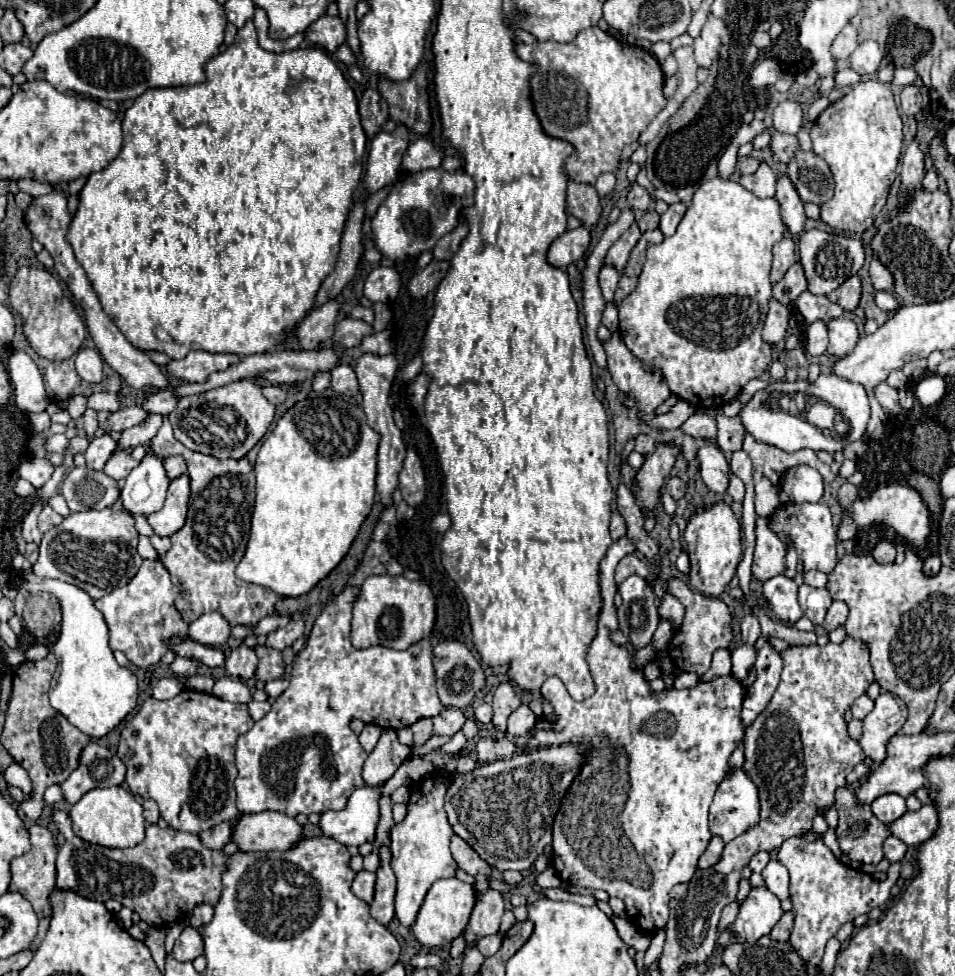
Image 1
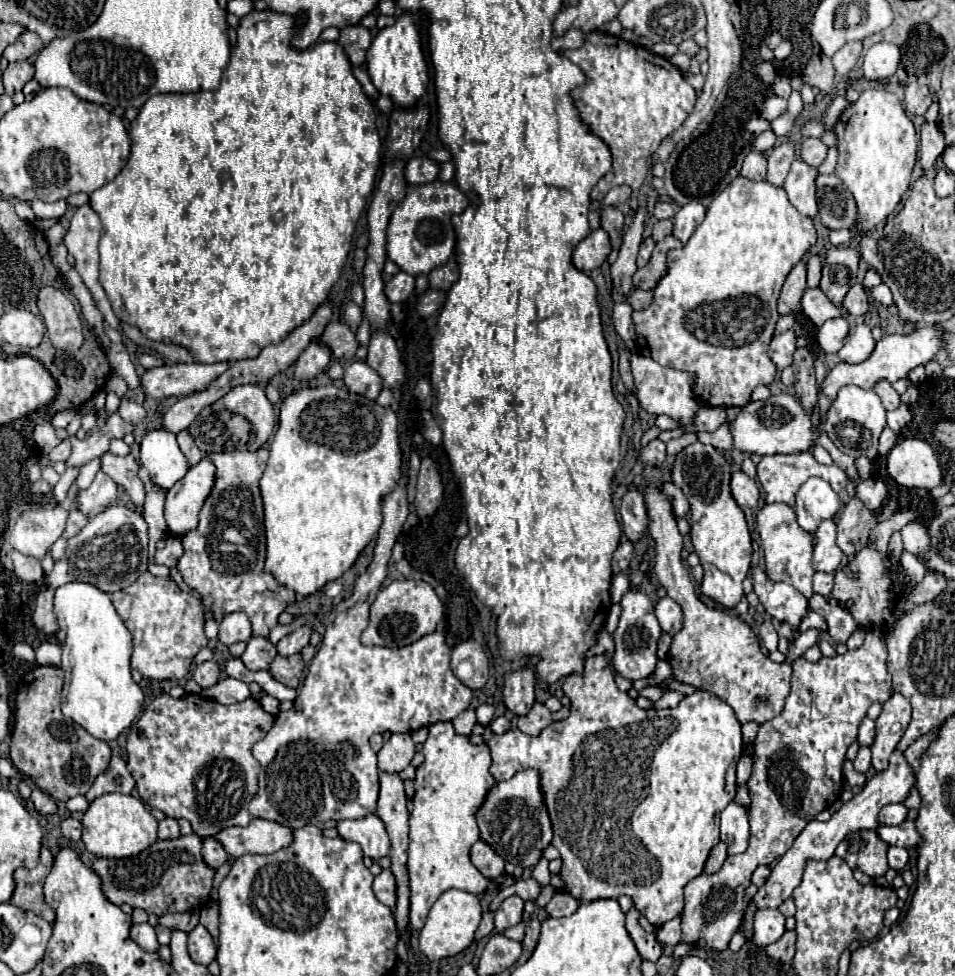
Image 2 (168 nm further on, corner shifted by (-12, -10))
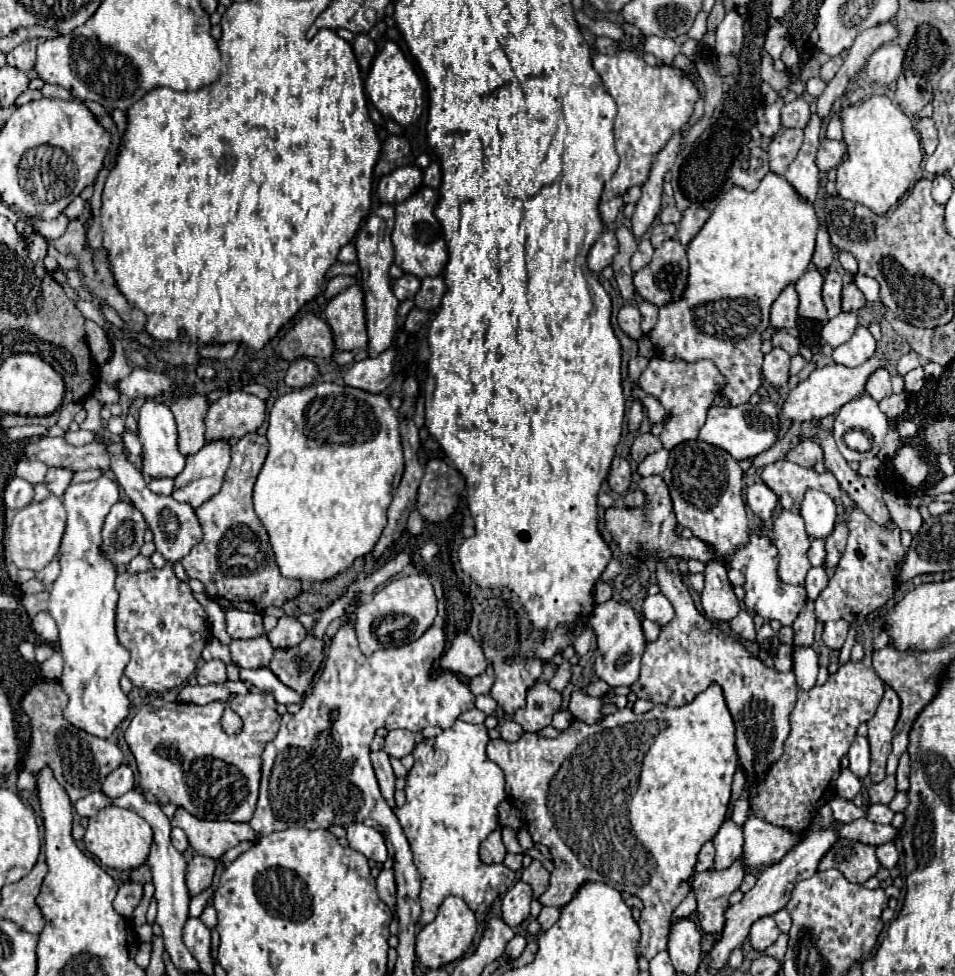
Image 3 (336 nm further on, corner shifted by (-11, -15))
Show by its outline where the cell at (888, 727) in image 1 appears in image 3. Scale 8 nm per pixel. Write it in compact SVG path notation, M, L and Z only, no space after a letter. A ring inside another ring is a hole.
M891 687L885 689L885 695L875 711L875 715L867 721L869 725L869 745L871 745L871 771L869 777L873 783L879 783L885 779L885 761L891 753L891 739L893 729L899 719L899 697Z

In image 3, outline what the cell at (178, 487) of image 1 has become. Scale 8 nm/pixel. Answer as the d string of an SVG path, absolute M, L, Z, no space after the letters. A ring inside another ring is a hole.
M205 443L201 451L187 457L185 469L175 477L173 499L193 509L207 503L219 493L225 471L229 467L229 443Z

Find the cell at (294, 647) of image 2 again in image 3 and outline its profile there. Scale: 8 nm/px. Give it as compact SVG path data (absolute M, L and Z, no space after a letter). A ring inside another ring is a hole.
M285 615L285 617L279 619L277 627L267 637L269 637L269 641L275 649L279 649L279 647L297 647L307 637L307 631L297 619Z

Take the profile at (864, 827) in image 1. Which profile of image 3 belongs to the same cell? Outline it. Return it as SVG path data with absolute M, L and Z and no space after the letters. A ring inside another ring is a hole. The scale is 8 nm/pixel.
M839 839L819 863L819 871L839 869L851 883L865 883L875 877L881 863L877 859L877 849L851 839Z

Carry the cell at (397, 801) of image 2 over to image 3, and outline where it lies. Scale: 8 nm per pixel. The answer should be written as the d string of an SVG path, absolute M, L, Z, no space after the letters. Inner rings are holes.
M385 751L371 753L371 763L373 763L375 775L377 775L381 793L383 793L383 797L385 797L387 805L395 811L395 809L397 809L397 805L395 805L395 773L393 773L393 769L391 769L391 763L389 763L387 753L385 753Z

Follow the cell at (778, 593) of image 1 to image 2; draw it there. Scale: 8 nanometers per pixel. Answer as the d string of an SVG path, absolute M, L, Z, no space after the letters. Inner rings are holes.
M752 564L750 576L754 582L754 592L758 594L758 600L764 606L764 610L772 618L788 622L792 628L796 628L808 612L806 596L790 584L772 582L764 572L764 568L758 564Z

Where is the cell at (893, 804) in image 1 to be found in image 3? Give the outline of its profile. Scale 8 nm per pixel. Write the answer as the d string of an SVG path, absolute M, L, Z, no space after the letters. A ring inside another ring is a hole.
M873 805L873 807L869 807L867 819L875 821L875 823L891 823L893 815L895 813L889 809L889 805Z

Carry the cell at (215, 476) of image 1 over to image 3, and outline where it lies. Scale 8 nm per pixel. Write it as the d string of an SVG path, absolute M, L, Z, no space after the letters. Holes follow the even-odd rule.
M259 433L245 435L231 445L231 463L225 481L215 499L197 509L203 527L203 539L181 559L187 575L205 585L205 593L215 599L221 609L239 609L263 613L267 607L281 607L285 601L301 593L301 581L285 579L275 565L267 531L253 511L253 485L267 457L267 439Z

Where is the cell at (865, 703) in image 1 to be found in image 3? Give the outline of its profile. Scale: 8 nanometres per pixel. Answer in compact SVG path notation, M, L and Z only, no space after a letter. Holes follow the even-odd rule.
M857 735L855 741L849 747L849 769L859 777L865 779L865 775L869 773L869 743L867 737Z

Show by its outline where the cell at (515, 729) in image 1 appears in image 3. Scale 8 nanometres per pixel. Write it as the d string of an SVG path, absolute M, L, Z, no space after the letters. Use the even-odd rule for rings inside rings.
M535 683L527 691L527 705L513 715L513 721L527 733L537 733L547 727L553 713L561 707L561 693L555 693L547 683Z

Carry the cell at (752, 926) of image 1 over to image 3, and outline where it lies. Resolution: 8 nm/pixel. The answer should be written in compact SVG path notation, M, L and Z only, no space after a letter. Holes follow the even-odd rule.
M763 917L763 919L755 921L751 927L751 933L749 933L751 947L755 951L765 951L767 947L771 947L777 941L779 933L781 931L777 929L777 923L773 921L773 917Z

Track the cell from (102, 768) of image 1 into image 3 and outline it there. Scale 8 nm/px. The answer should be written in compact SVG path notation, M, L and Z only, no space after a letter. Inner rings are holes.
M127 765L117 767L115 771L111 771L101 787L101 791L109 797L109 799L117 799L119 795L125 795L127 791L131 791L135 785L135 775Z

